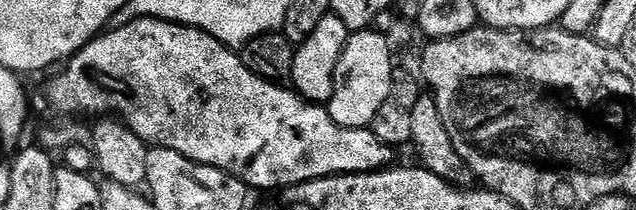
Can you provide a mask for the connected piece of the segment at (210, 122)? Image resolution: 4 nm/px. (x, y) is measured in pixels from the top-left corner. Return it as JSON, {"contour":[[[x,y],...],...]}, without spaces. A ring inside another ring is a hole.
{"contour":[[[133,18],[126,26],[112,28],[91,40],[60,70],[48,84],[48,104],[58,115],[76,118],[81,112],[91,118],[104,118],[111,114],[138,134],[145,144],[178,150],[178,154],[194,162],[214,166],[238,178],[252,190],[283,190],[323,176],[383,170],[393,163],[393,149],[382,143],[371,127],[338,127],[328,117],[327,107],[309,104],[295,91],[263,80],[228,45],[184,24]]]}

